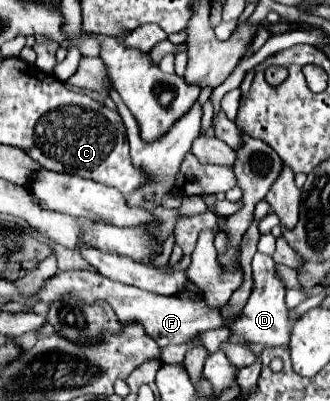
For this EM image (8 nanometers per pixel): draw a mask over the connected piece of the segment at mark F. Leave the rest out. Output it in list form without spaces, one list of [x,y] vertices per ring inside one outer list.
[[[74,270],[74,272],[60,272],[54,278],[46,280],[46,284],[42,286],[38,298],[46,304],[52,304],[54,300],[58,300],[64,294],[76,294],[80,296],[84,302],[94,304],[98,300],[106,300],[118,320],[122,324],[138,320],[140,324],[144,324],[146,334],[158,342],[158,346],[168,346],[168,344],[184,344],[188,338],[194,338],[200,332],[206,330],[214,330],[214,328],[222,328],[228,326],[230,322],[234,322],[234,318],[238,318],[238,314],[234,314],[232,318],[222,318],[222,308],[214,310],[210,306],[206,306],[204,298],[178,298],[178,296],[160,296],[154,292],[146,292],[140,288],[134,288],[130,284],[122,284],[122,282],[114,282],[110,278],[104,278],[102,274],[98,274],[96,270]]]

